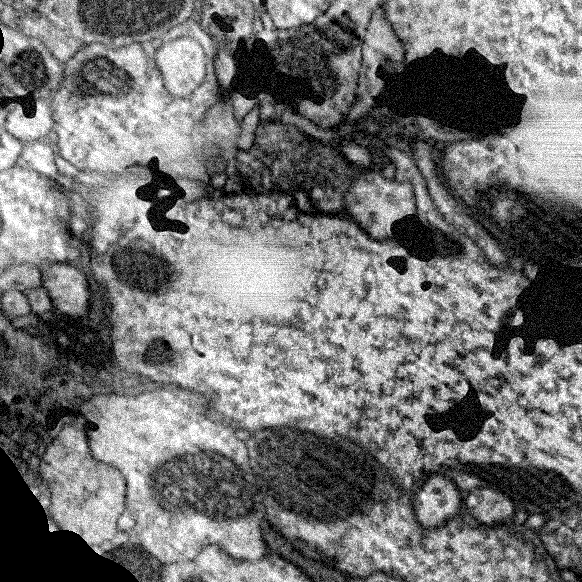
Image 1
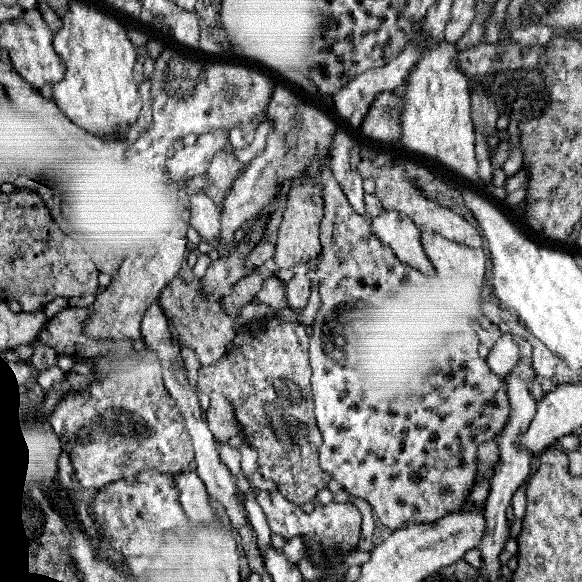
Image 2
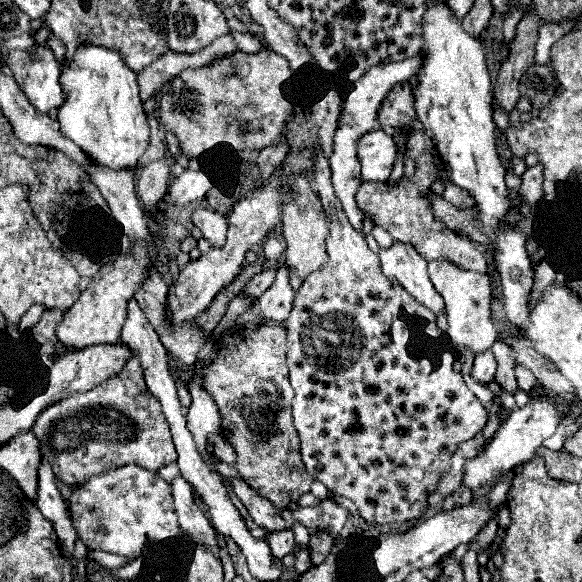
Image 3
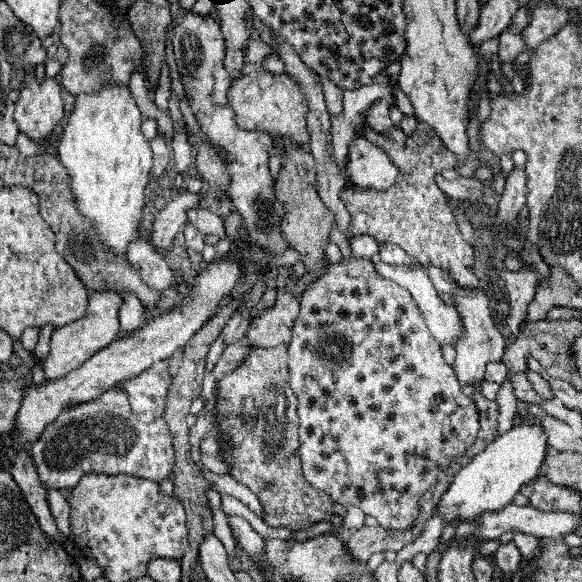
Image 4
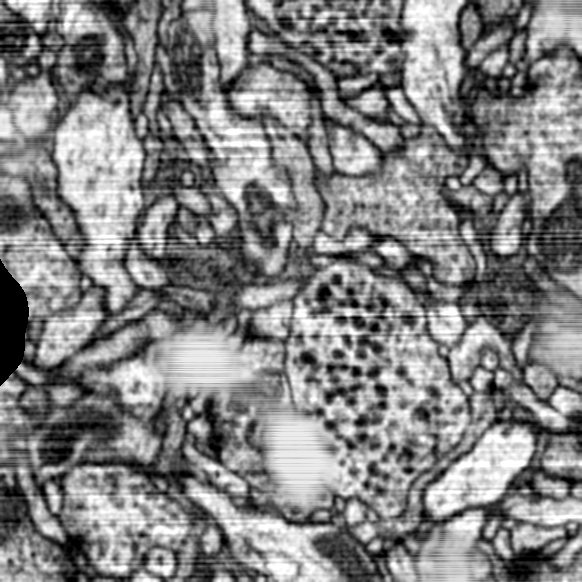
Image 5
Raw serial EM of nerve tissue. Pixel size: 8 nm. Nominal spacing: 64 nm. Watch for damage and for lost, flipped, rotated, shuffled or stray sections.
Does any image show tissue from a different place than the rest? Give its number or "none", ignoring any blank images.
1

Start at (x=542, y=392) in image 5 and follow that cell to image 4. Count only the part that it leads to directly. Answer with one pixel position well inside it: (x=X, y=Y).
(x=539, y=384)

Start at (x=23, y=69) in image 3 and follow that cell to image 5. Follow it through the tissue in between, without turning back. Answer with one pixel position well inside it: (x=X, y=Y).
(x=35, y=98)

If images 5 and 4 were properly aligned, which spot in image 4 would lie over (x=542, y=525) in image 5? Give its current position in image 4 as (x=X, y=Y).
(x=547, y=535)

